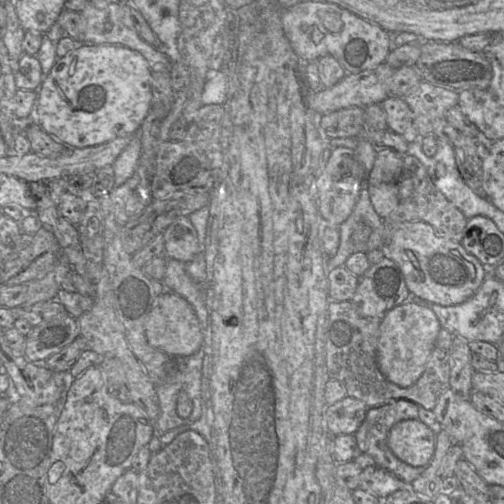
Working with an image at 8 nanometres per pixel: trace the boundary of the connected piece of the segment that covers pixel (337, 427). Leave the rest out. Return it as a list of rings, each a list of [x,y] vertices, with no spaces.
[[[346,396],[324,411],[325,427],[332,436],[355,434],[365,419],[368,406],[359,399]]]

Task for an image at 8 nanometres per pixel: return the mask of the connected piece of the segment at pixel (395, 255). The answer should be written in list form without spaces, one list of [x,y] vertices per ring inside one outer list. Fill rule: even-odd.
[[[423,221],[405,222],[395,228],[389,238],[389,256],[399,267],[411,294],[442,306],[466,301],[487,276],[488,268],[468,253],[460,242],[440,235]]]

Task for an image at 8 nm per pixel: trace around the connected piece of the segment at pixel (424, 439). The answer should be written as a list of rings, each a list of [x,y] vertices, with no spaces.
[[[402,420],[391,428],[388,446],[404,463],[425,468],[435,452],[435,434],[419,420]]]

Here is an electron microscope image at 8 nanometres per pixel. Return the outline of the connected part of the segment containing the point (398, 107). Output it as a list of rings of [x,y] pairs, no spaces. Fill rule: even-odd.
[[[390,96],[380,103],[386,112],[388,130],[401,135],[408,143],[420,138],[413,113],[403,97]]]

